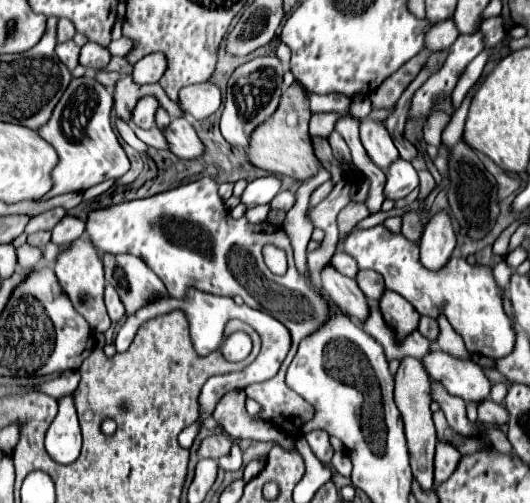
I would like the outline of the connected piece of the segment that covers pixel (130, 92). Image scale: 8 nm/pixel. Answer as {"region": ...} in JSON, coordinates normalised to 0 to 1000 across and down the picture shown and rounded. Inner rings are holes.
{"region":[[[242,149],[242,153],[230,153],[230,157],[219,165],[219,185],[215,185],[215,217],[219,217],[219,229],[223,229],[230,241],[253,249],[253,245],[245,241],[249,221],[253,221],[253,209],[257,209],[268,193],[277,189],[291,189],[323,233],[345,233],[349,229],[338,207],[321,199],[298,165],[253,169],[253,161],[249,161],[245,149]]]}

